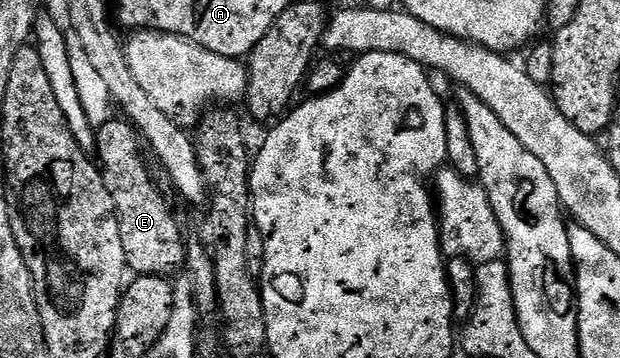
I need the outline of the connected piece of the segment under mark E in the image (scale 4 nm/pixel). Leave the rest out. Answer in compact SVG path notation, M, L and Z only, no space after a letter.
M112 119L107 125L96 130L97 156L99 169L104 177L104 185L111 193L116 203L117 217L120 221L120 237L123 242L123 251L126 268L135 275L164 275L170 276L171 272L184 266L184 258L187 254L184 246L180 245L183 239L181 227L160 189L151 180L147 165L141 155L143 148L138 130L126 120Z

